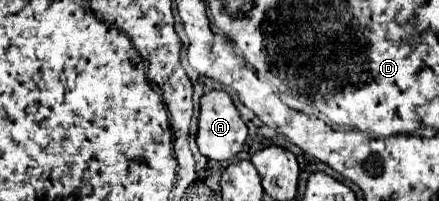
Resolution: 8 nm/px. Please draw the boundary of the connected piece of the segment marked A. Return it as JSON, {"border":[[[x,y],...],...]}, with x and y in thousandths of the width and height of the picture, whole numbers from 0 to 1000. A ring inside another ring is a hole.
{"border":[[[485,448],[458,478],[458,567],[453,567],[453,627],[449,627],[449,726],[462,776],[508,806],[540,776],[554,736],[554,706],[563,687],[563,627],[554,617],[526,478],[508,448]]]}

